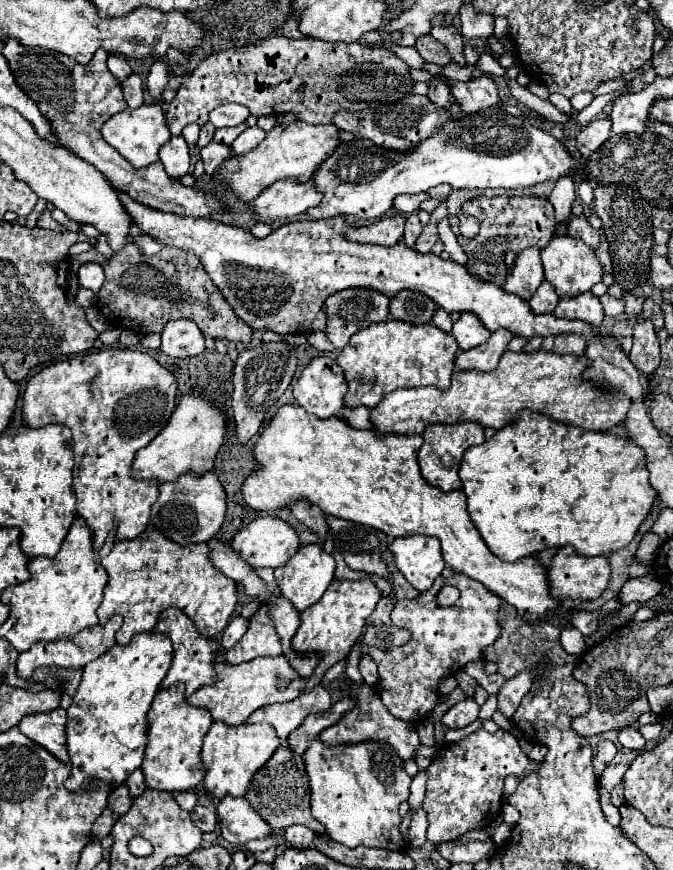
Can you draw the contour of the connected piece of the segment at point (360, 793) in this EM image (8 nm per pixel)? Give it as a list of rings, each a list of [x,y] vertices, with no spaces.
[[[319,739],[309,743],[305,765],[311,785],[311,815],[323,823],[327,835],[345,847],[374,847],[403,851],[405,837],[399,829],[399,803],[409,797],[411,777],[403,769],[403,761],[381,743],[341,745],[329,749]]]

